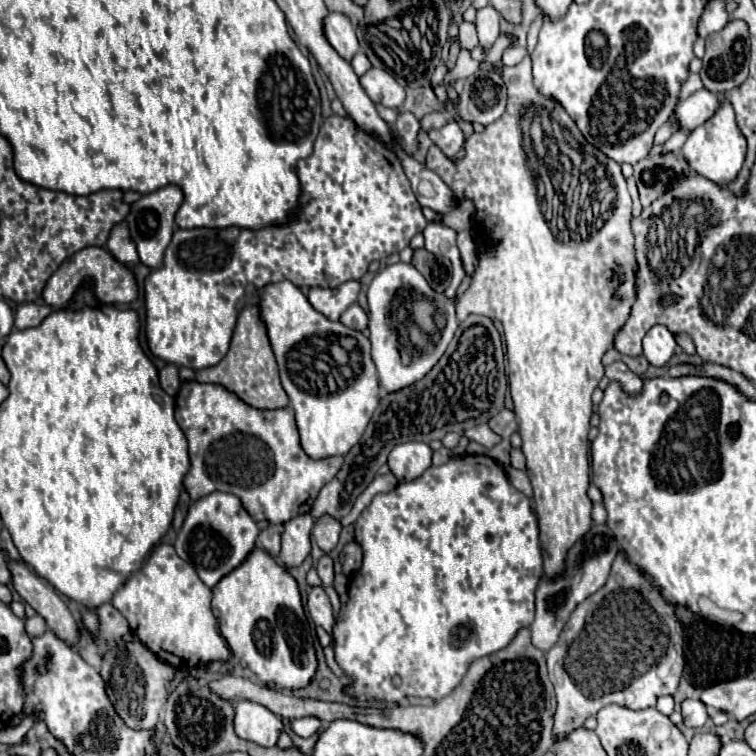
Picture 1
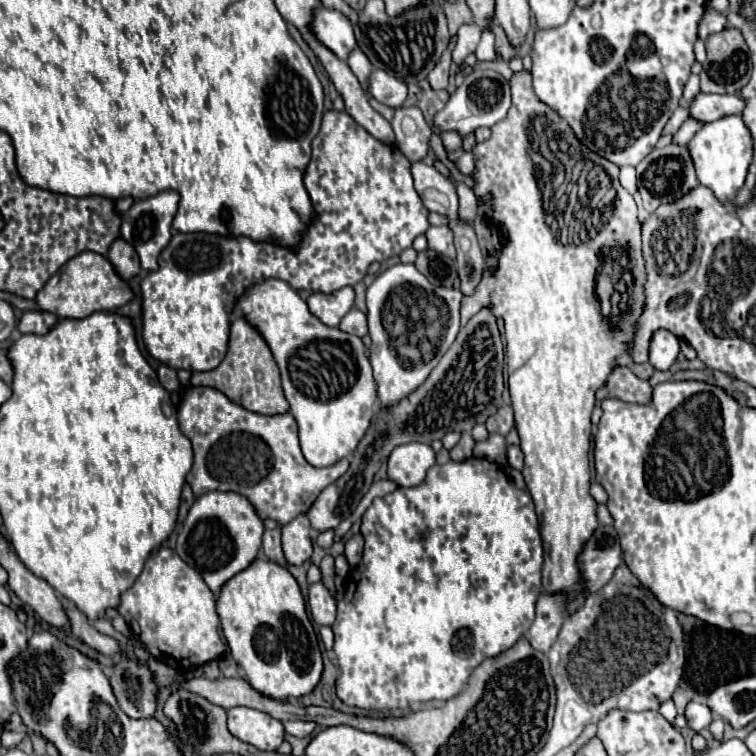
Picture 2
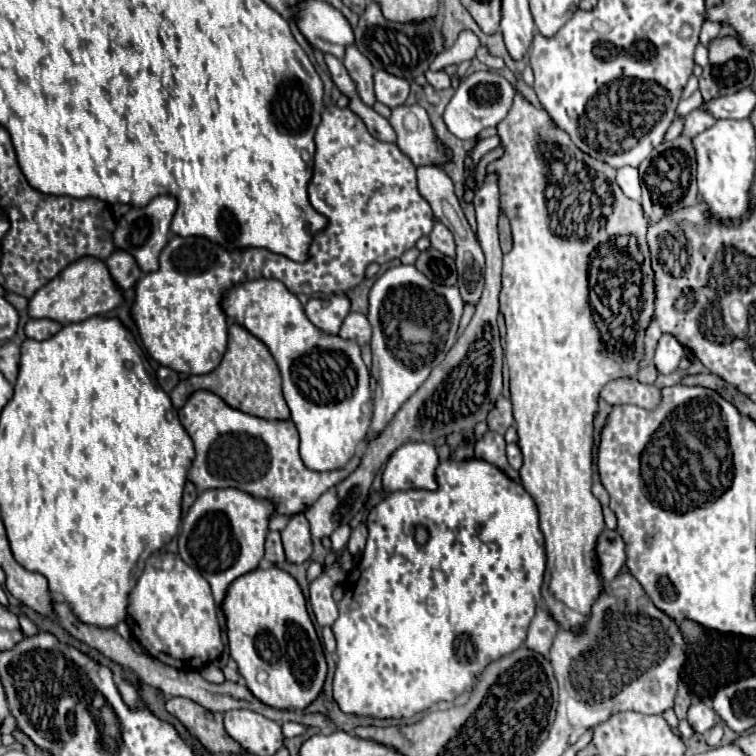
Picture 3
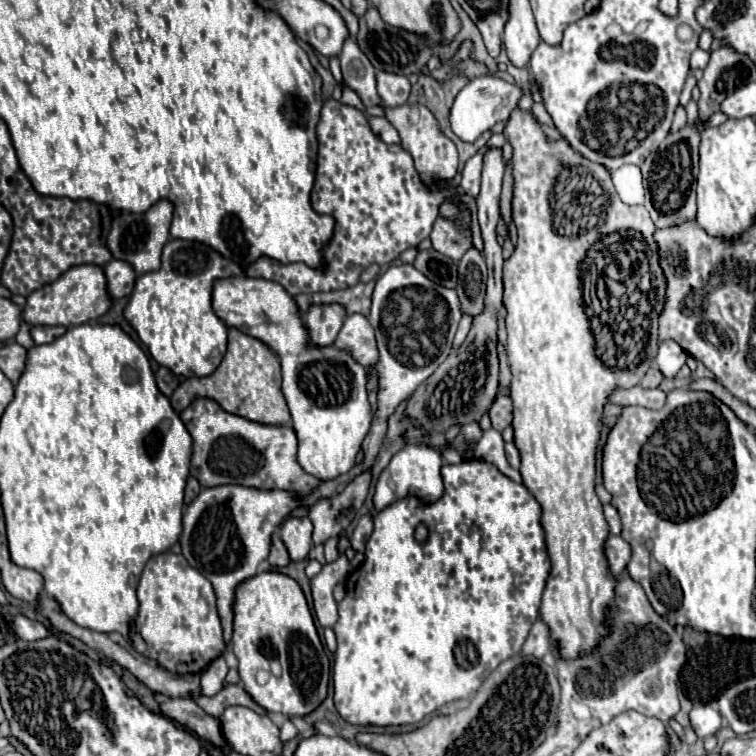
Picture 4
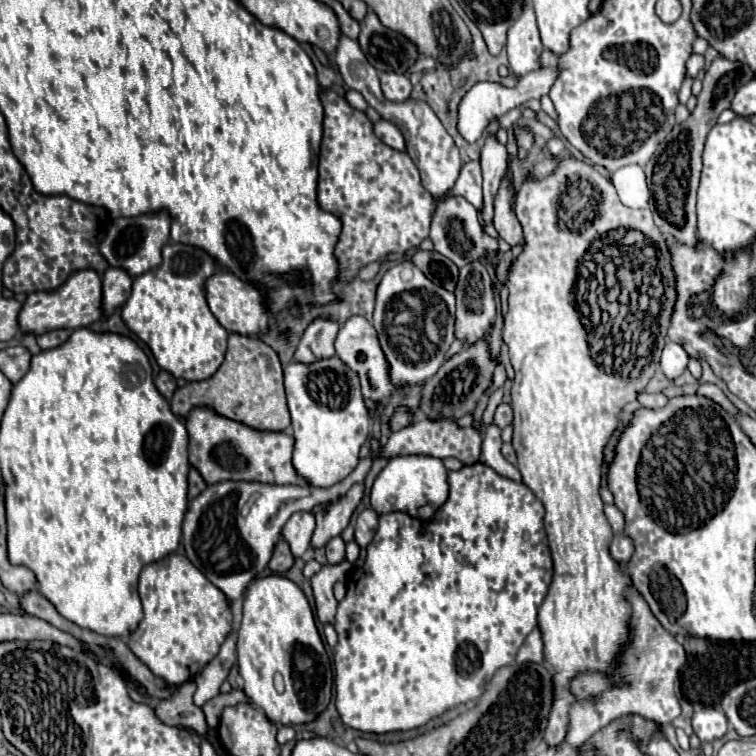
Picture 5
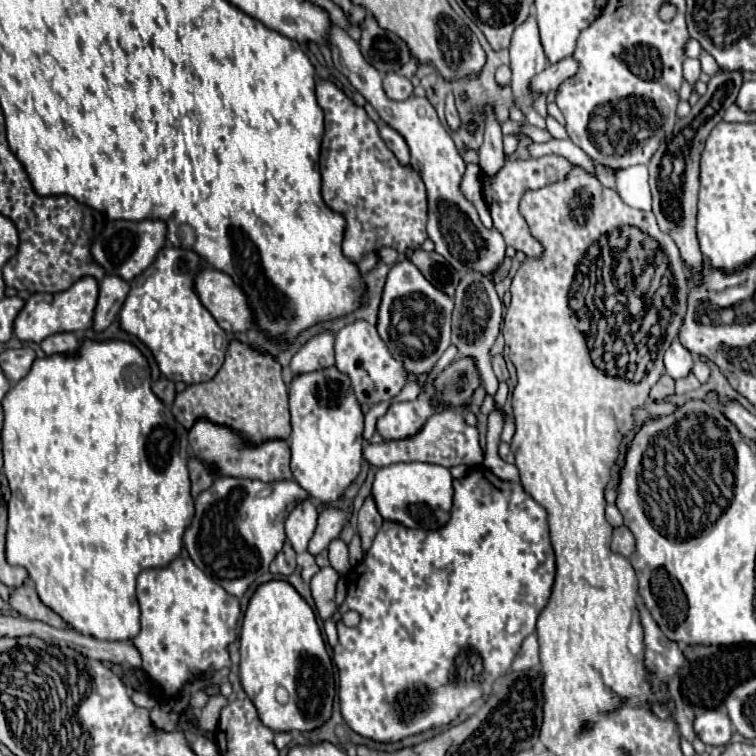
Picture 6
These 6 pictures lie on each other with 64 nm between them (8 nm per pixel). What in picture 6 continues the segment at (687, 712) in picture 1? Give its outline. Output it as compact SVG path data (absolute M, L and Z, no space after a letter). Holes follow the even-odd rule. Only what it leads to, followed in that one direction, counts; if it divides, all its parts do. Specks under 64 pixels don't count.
M722 710L702 712L694 720L694 730L698 738L708 746L726 746L732 738L732 722Z

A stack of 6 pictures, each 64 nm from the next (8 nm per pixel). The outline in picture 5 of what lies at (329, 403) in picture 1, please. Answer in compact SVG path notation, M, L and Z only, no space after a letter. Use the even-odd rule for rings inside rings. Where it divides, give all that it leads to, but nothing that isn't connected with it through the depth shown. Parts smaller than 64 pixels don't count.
M220 270L220 272L212 274L210 278L206 278L204 294L206 294L206 302L212 304L212 314L216 316L216 320L228 332L236 332L236 334L242 334L242 336L252 336L252 334L264 332L268 328L270 316L268 316L268 312L264 308L262 292L256 290L254 286L238 280L232 272ZM336 356L314 364L290 362L284 368L284 386L292 416L292 464L296 472L316 488L330 488L342 482L358 466L360 448L370 436L370 418L356 372Z

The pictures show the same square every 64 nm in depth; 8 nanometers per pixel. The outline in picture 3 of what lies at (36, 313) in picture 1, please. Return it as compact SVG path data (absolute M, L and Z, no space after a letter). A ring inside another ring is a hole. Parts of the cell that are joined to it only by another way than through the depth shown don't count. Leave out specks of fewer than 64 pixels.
M28 320L26 324L26 336L32 340L48 340L56 332L60 332L62 324L52 320Z

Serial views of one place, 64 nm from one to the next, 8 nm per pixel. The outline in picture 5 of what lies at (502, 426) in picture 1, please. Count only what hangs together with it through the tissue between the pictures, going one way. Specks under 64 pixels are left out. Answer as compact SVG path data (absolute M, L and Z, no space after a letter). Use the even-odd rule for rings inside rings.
M500 404L498 410L496 410L496 416L494 416L494 424L504 428L510 422L512 422L512 408L510 408L510 404Z

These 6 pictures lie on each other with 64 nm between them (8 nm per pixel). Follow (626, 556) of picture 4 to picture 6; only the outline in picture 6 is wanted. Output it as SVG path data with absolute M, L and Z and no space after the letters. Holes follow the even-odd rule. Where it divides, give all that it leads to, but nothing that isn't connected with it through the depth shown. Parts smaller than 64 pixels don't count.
M626 526L614 528L612 550L616 550L622 556L630 556L634 552L634 536L632 536L632 532Z

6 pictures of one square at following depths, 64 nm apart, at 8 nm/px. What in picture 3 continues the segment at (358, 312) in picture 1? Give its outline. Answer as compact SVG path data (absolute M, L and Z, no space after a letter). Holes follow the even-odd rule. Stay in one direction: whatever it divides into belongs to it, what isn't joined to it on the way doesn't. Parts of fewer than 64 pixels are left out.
M350 312L344 318L344 324L342 324L338 336L344 336L344 340L356 340L360 346L364 346L372 338L372 326L368 324L368 318L364 314Z

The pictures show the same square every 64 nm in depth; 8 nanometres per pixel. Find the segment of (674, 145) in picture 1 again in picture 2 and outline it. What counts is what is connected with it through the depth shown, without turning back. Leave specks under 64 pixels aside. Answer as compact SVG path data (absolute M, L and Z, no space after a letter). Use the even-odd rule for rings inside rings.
M688 118L682 126L680 126L680 130L676 132L676 136L674 136L674 142L676 144L686 144L700 128L702 128L704 124L700 124L700 120L692 120L692 118Z

